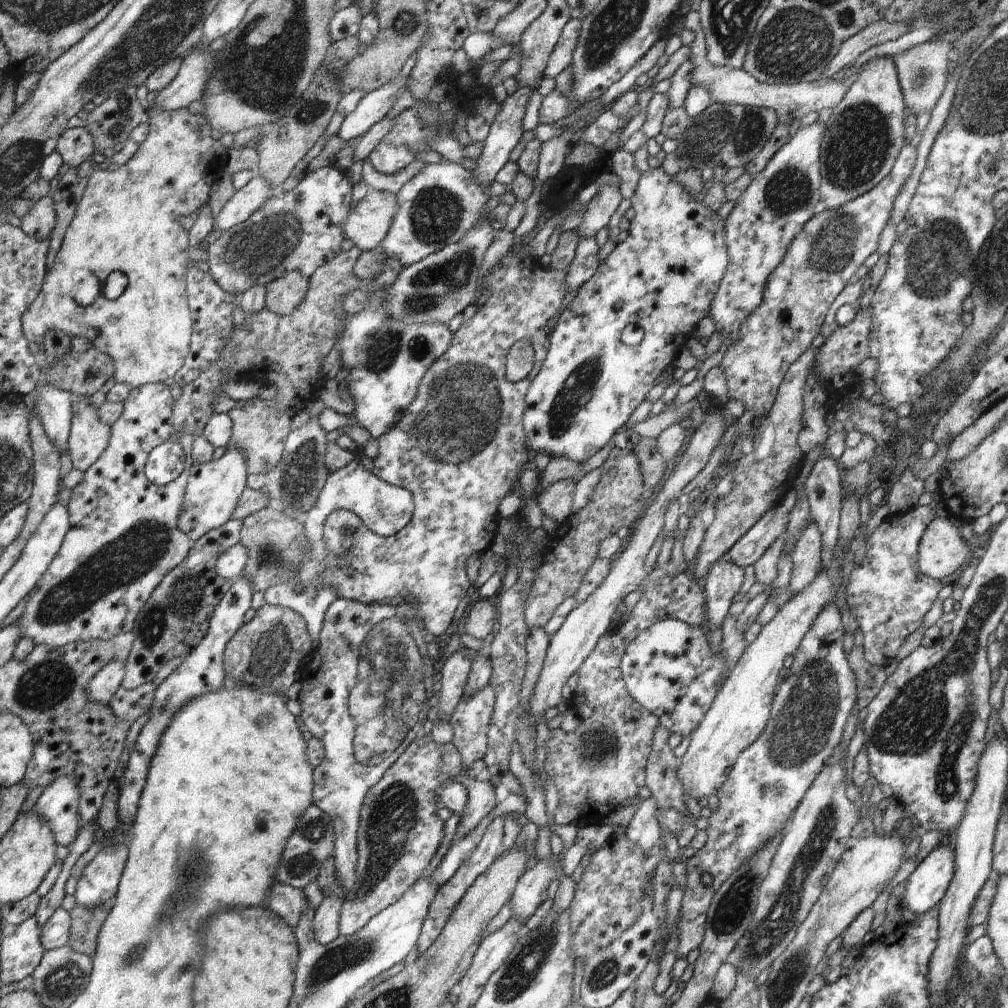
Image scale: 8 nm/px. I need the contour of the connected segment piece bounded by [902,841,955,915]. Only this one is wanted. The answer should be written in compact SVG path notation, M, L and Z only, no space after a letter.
M943 841L913 870L906 882L903 901L914 914L922 914L944 898L955 869L955 857Z

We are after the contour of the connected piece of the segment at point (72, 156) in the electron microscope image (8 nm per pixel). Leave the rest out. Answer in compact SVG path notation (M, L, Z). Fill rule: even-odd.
M74 127L60 135L55 150L70 168L76 168L91 158L95 144L86 127Z

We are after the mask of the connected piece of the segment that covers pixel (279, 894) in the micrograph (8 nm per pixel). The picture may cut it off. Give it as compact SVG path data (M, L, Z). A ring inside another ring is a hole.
M278 882L271 888L268 908L292 928L298 924L306 904L307 898L302 889Z

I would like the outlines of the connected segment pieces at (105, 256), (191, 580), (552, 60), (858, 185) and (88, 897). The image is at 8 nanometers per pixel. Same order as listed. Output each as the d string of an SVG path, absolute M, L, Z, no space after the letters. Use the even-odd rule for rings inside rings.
M154 109L148 113L148 136L132 158L117 170L110 171L104 166L90 173L55 261L45 273L36 300L21 318L22 332L28 342L42 342L47 330L86 338L93 347L112 357L116 382L128 384L132 389L148 383L163 383L184 366L192 336L186 290L189 231L178 223L178 218L184 218L207 204L211 186L224 173L229 157L228 148L212 138L211 124L206 115L191 113L188 109ZM81 268L90 270L102 287L110 272L120 270L126 274L128 285L114 300L106 299L100 293L91 305L80 306L74 302L71 292L75 283L74 272Z
M230 519L222 526L208 531L193 541L188 556L161 578L160 584L138 613L131 630L135 639L125 662L122 687L130 690L150 683L163 664L176 656L185 659L200 644L209 629L214 609L234 583L216 572L218 557L239 542L242 525L241 521Z
M571 18L566 23L554 50L551 52L548 64L544 71L544 77L555 78L555 76L558 76L558 74L564 70L564 67L571 64L580 29L580 19Z
M888 57L871 58L858 72L854 83L847 88L843 99L833 108L832 115L825 122L825 131L819 156L821 180L821 197L816 205L816 214L834 210L845 202L855 199L874 188L894 166L904 142L904 128L911 119L903 101L902 86L894 61Z
M123 842L98 852L77 880L74 894L77 905L91 909L114 900L128 853L129 848Z

